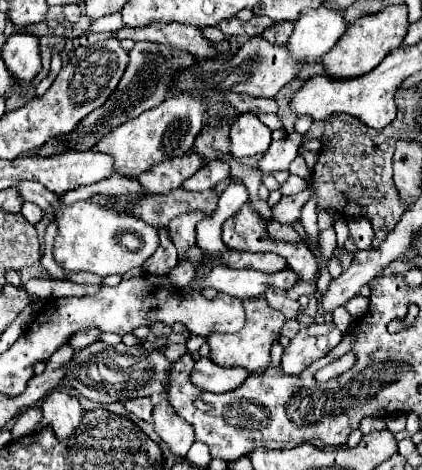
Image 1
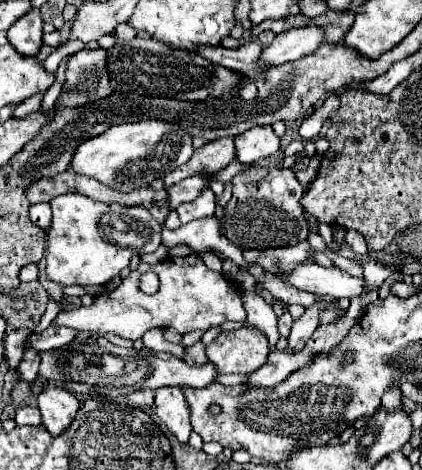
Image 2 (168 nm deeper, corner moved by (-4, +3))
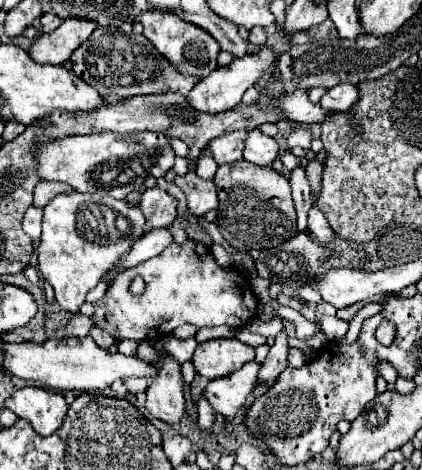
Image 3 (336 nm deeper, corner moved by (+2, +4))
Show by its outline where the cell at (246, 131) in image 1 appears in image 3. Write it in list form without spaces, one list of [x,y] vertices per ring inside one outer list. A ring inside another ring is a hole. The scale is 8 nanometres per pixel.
[[[249,130],[247,138],[245,138],[245,150],[243,150],[243,158],[259,164],[259,166],[269,166],[275,156],[277,156],[277,142],[271,136],[265,136],[261,130]]]

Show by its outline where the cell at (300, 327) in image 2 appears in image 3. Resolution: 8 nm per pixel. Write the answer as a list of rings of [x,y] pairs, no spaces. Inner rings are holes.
[[[281,330],[275,336],[275,344],[269,350],[269,356],[265,358],[265,362],[261,364],[261,382],[269,382],[275,380],[285,368],[287,368],[287,352],[289,352],[289,344],[287,344],[287,330]]]

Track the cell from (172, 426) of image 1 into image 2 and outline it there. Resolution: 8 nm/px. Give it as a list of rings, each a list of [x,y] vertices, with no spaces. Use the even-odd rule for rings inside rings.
[[[163,387],[155,391],[155,415],[175,433],[179,443],[187,443],[191,433],[191,411],[183,399],[181,387]]]

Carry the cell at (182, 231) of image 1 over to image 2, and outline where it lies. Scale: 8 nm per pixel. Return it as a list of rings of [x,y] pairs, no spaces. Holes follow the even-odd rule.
[[[205,187],[195,201],[179,205],[179,207],[177,207],[177,213],[179,213],[181,223],[189,223],[189,221],[193,221],[193,219],[203,219],[203,217],[215,215],[215,207],[217,207],[215,193],[213,193],[209,187]]]

